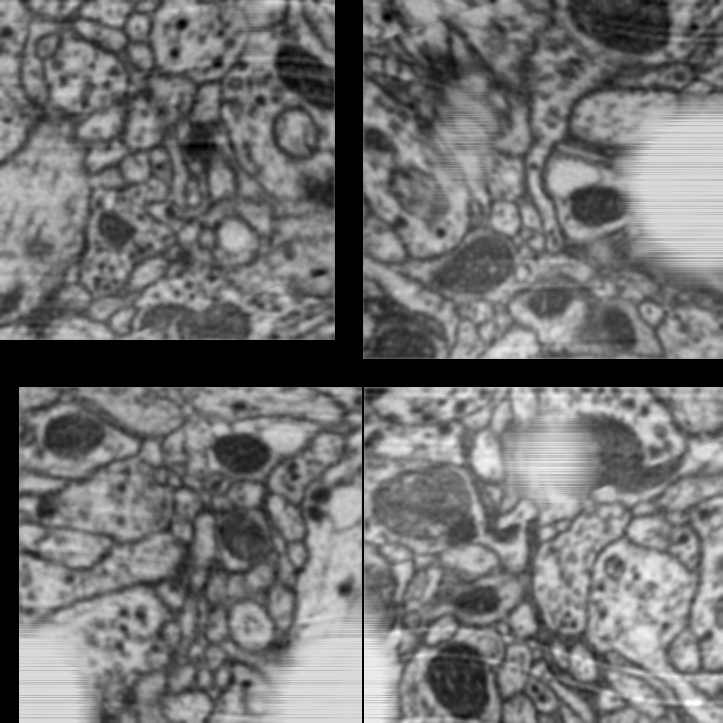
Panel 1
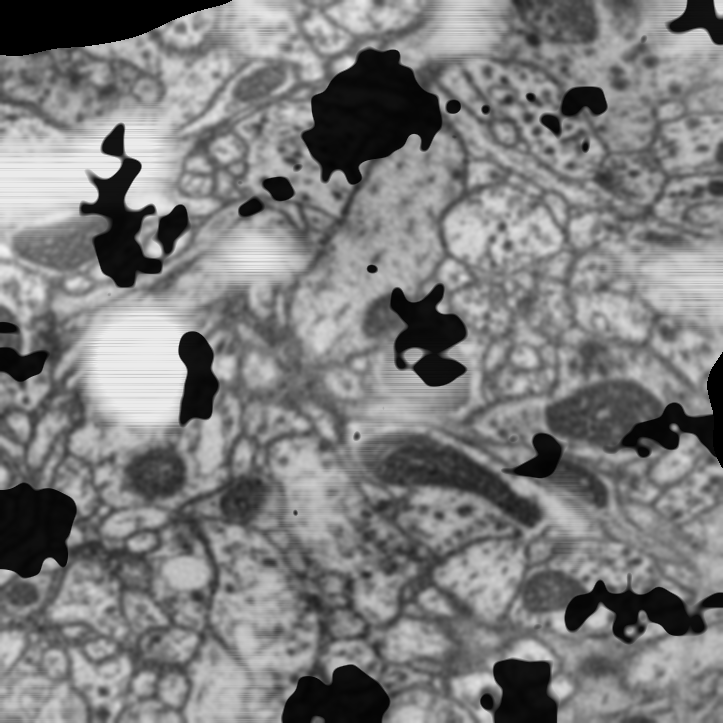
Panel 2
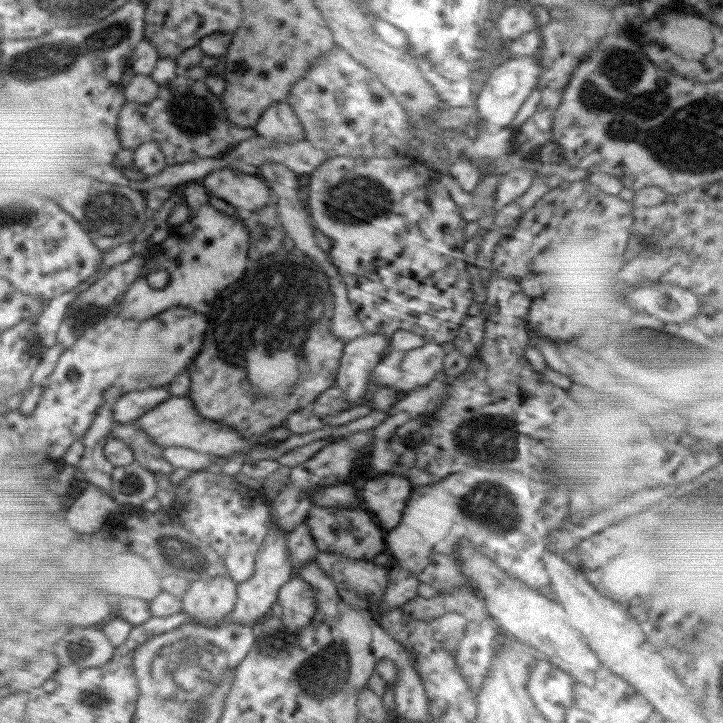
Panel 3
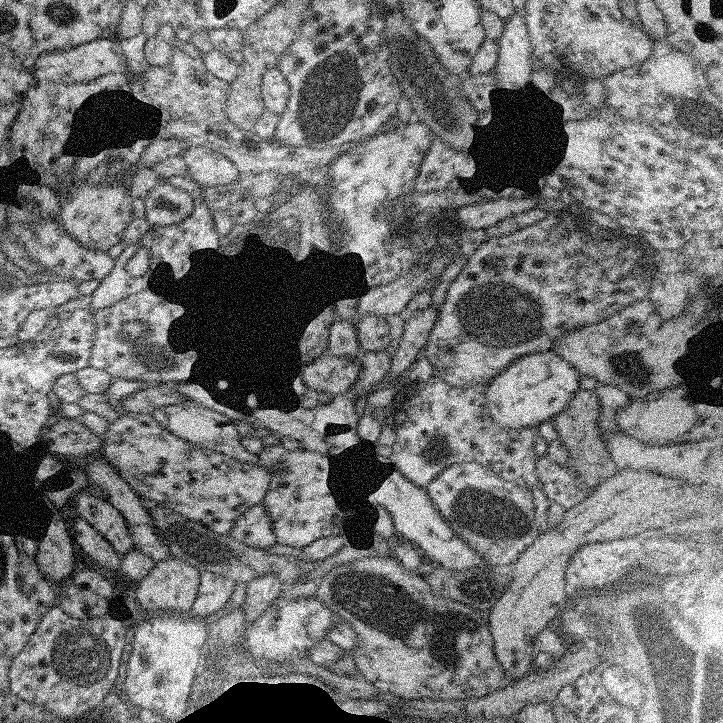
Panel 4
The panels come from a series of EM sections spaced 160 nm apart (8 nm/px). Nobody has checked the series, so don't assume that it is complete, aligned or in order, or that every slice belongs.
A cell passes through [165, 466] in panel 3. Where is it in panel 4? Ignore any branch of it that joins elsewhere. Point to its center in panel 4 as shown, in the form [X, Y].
[159, 395]

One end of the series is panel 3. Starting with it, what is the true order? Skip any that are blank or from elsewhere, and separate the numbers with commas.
3, 4, 1, 2

